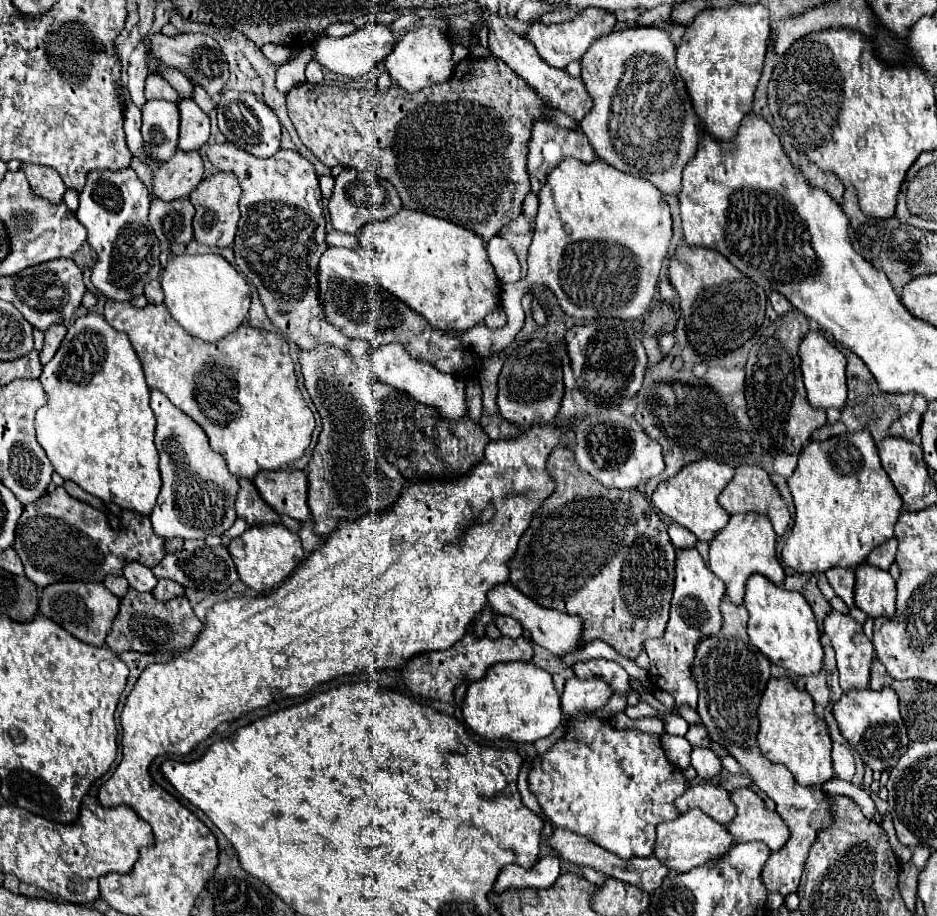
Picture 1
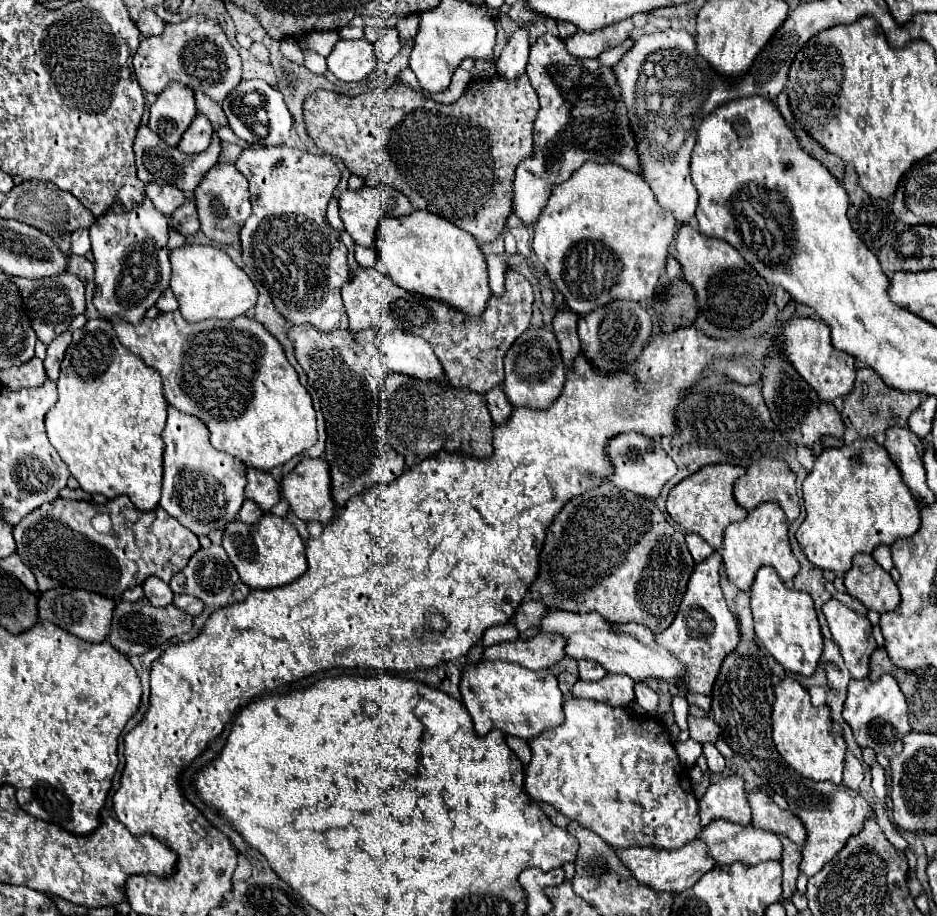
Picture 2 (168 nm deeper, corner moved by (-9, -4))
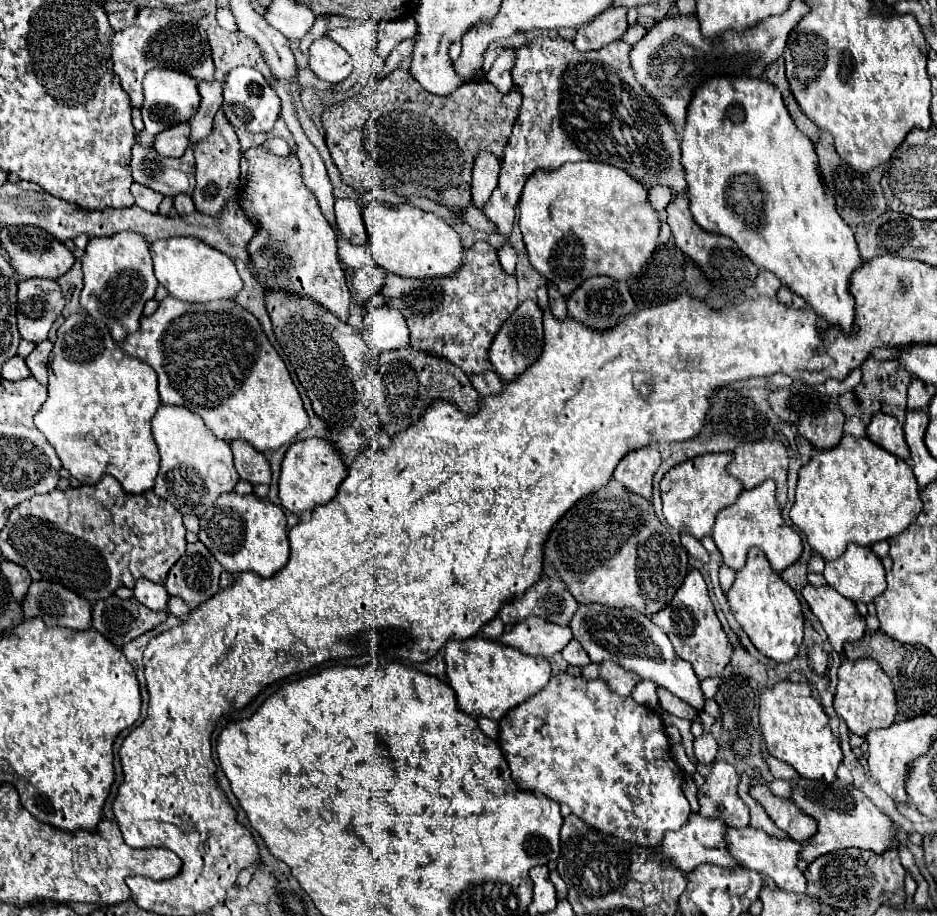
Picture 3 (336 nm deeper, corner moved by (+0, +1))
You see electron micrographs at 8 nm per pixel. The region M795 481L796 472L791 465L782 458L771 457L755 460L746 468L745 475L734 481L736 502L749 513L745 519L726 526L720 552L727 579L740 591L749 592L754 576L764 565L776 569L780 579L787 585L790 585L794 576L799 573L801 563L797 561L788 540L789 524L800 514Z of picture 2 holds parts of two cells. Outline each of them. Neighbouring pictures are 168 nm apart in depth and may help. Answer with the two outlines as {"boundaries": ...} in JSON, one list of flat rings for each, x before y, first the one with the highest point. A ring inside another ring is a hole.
{"boundaries":[[[763,457,755,460,745,470,745,475,736,479,733,483,733,492,736,502,749,512,755,509,759,503,777,502,783,509,789,523,793,522,800,514,798,495,795,487,796,472,788,462,782,458]],[[765,502,759,503,745,519,726,526,720,552,727,579,740,591,749,592,754,576,764,565,770,565,776,569,780,579,787,585,790,585,794,576,799,573,801,563,797,561,788,540,789,524,783,509,777,502]]]}

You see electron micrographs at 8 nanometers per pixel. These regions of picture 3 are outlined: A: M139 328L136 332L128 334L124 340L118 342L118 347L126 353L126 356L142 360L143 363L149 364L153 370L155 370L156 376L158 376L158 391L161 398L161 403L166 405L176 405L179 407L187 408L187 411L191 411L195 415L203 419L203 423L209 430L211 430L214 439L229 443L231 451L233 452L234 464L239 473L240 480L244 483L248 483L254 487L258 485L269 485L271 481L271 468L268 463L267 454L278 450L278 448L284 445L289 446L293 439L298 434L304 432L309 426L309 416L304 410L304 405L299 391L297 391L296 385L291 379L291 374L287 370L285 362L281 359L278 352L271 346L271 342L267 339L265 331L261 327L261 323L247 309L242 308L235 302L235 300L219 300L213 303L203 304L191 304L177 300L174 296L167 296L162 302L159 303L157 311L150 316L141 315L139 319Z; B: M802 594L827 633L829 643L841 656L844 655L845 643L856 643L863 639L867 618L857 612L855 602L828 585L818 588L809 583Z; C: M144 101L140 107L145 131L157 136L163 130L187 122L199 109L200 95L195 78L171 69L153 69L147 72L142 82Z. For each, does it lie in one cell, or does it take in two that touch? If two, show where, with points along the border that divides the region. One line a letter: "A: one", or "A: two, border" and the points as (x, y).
A: two, border (229, 444), (234, 440), (243, 440), (257, 451), (266, 455)
B: one
C: one

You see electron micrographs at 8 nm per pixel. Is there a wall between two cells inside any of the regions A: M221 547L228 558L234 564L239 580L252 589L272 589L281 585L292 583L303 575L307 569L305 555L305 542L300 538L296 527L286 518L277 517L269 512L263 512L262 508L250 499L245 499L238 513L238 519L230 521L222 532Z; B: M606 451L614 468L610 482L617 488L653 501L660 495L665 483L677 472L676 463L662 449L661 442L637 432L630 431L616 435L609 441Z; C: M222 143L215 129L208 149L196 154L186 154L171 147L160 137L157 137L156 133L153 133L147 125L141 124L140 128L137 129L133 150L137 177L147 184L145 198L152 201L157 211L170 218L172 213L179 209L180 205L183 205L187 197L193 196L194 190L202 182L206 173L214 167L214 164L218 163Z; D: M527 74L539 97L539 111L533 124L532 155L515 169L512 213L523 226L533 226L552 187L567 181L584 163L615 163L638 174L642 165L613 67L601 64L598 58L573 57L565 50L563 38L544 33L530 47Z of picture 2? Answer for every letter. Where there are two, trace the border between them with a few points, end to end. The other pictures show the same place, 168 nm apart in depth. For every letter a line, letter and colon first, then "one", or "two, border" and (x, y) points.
A: two, border (263, 512), (253, 523), (247, 523), (238, 519)
B: one
C: two, border (147, 184), (150, 182), (171, 184), (179, 188), (187, 196)
D: one

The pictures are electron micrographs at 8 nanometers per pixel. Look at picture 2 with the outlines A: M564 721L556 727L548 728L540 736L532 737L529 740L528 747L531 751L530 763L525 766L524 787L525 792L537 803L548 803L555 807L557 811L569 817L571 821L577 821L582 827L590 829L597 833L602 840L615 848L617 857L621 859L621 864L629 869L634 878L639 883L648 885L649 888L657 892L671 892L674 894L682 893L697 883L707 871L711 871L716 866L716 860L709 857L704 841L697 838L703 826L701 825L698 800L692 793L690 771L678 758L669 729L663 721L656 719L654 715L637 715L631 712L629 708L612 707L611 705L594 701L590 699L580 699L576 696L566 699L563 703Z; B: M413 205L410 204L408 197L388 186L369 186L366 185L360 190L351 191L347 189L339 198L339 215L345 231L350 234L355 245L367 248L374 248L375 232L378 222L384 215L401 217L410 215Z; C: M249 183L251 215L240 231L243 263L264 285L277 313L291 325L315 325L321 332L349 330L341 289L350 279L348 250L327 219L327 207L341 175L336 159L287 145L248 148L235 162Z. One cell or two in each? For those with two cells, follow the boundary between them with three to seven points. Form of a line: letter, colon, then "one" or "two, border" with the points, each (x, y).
A: two, border (697, 838), (672, 849), (657, 848), (651, 845), (615, 848)
B: one
C: one

